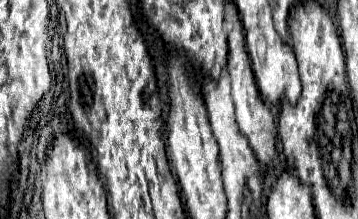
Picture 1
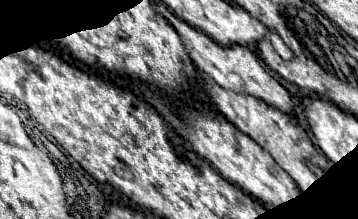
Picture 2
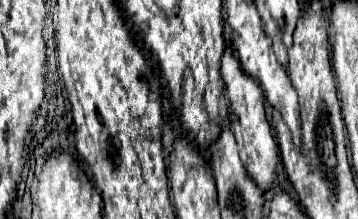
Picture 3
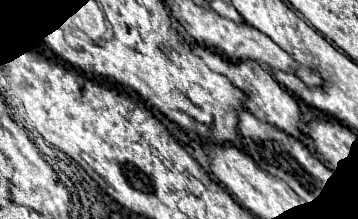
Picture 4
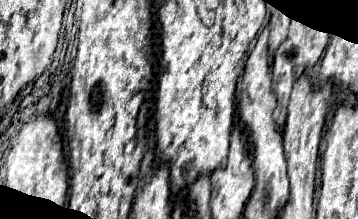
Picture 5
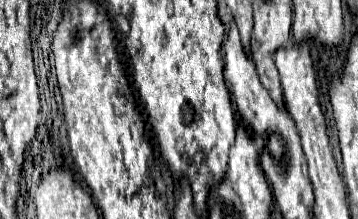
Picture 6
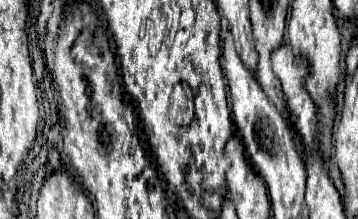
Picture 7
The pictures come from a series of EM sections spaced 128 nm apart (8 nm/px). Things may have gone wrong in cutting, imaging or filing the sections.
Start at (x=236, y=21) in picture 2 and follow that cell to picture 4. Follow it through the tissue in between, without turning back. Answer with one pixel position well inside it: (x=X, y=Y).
(x=234, y=41)

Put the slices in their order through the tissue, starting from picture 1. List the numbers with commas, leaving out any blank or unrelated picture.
1, 2, 3, 4, 5, 6, 7

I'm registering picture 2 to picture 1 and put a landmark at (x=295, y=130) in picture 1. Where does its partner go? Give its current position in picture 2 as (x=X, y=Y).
(x=283, y=54)

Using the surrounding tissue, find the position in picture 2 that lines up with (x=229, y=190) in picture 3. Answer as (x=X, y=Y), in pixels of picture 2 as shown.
(x=268, y=142)

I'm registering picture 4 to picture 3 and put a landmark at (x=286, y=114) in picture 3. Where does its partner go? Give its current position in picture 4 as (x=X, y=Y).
(x=269, y=51)

